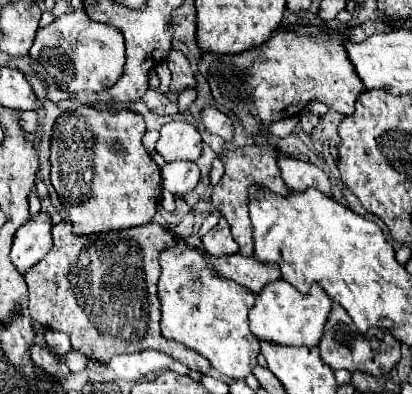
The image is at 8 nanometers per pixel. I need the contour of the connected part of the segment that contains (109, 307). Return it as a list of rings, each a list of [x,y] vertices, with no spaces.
[[[62,220],[52,228],[54,246],[42,258],[28,274],[24,274],[28,292],[30,292],[30,316],[32,320],[38,320],[42,326],[60,330],[70,336],[72,348],[86,354],[88,358],[96,362],[108,362],[112,356],[118,354],[132,354],[140,350],[160,350],[168,356],[180,360],[190,370],[206,372],[212,368],[196,351],[178,344],[174,340],[168,340],[160,332],[160,300],[156,292],[156,284],[160,278],[160,264],[158,256],[166,246],[174,244],[174,234],[160,226],[158,222],[148,222],[144,226],[134,226],[128,230],[112,230],[108,234],[86,234],[78,236],[72,234],[70,222]]]

